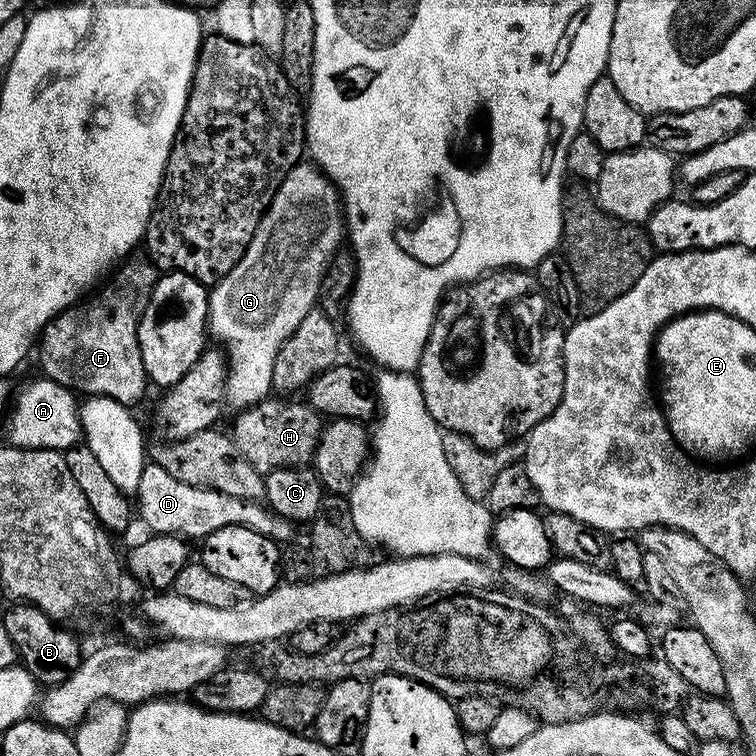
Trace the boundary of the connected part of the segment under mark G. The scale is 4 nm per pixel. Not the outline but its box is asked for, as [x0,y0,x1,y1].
[207,162,345,409]

